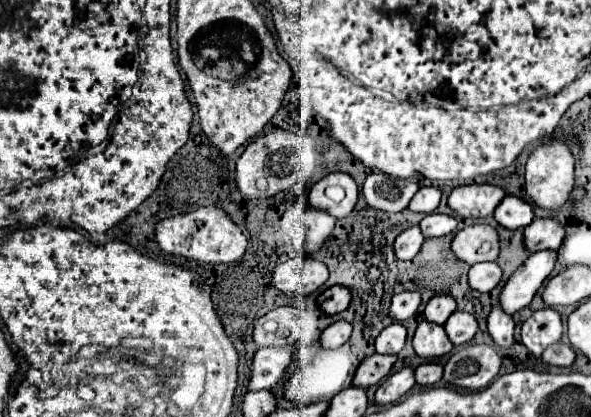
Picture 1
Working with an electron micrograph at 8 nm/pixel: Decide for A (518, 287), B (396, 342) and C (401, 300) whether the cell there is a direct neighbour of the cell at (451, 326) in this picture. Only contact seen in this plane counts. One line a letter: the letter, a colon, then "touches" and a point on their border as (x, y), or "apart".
A: apart
B: apart
C: apart

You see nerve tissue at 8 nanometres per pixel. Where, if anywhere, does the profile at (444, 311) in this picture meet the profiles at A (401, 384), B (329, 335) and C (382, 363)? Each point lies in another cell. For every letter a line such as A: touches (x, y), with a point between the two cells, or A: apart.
A: apart
B: apart
C: apart

